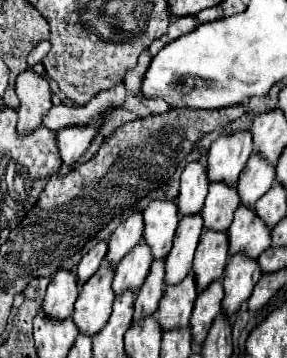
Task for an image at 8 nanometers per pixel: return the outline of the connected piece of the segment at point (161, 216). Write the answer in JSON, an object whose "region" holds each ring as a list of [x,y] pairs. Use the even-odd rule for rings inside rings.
{"region":[[[151,201],[143,211],[145,233],[143,239],[149,245],[153,259],[165,259],[171,251],[173,235],[179,223],[177,205],[173,201]]]}

